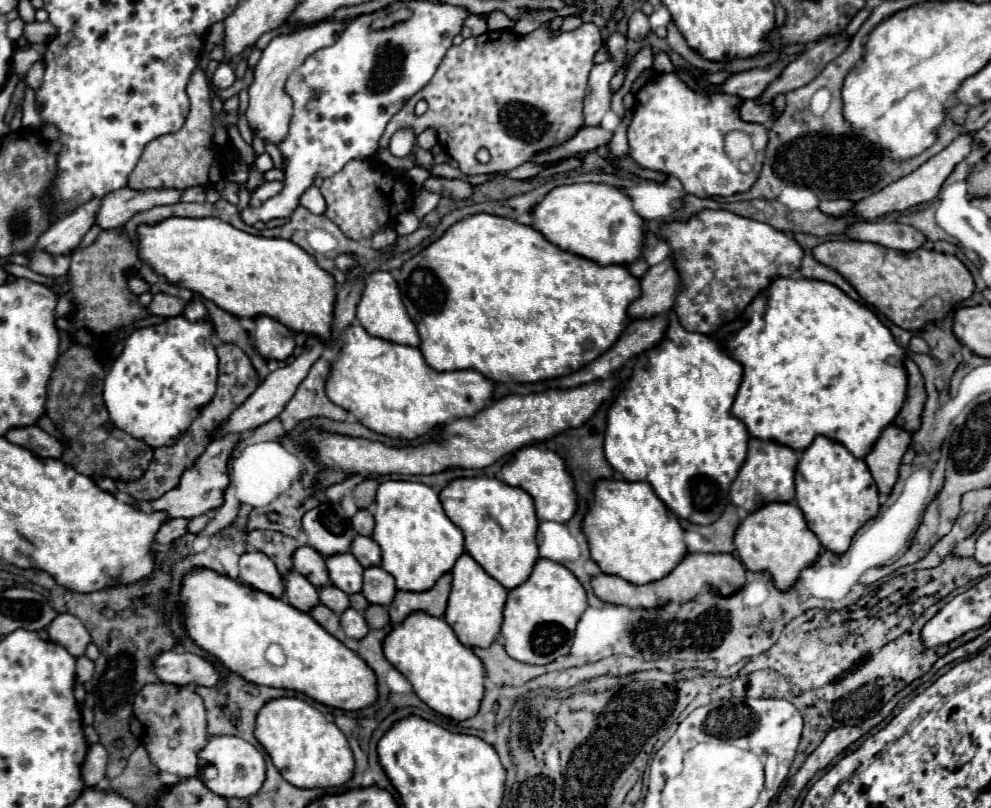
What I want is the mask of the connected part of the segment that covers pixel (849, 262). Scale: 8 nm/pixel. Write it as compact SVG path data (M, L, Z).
M825 242L813 250L813 256L837 270L859 296L875 306L883 316L903 330L923 330L927 322L937 322L949 316L955 306L971 298L975 290L975 278L967 266L951 254L941 254L935 250L915 250L899 252L871 242Z

